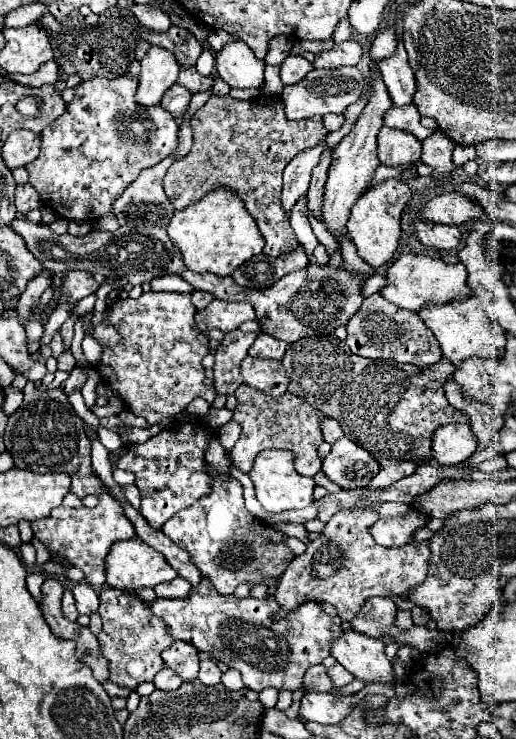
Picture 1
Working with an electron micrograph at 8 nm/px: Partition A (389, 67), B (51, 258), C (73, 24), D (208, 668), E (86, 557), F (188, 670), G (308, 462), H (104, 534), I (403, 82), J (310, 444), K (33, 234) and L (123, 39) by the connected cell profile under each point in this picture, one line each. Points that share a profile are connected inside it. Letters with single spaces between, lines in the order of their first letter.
A I
B K
C L
D
E H
F
G J

